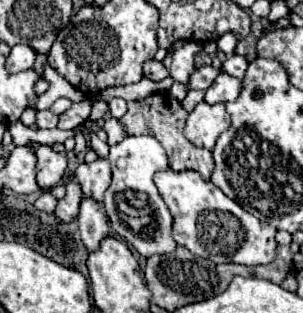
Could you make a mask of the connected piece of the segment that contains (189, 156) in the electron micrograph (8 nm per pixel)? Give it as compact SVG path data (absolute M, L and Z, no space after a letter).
M153 93L151 97L147 99L141 99L141 101L131 101L129 103L129 111L119 119L127 133L129 135L151 135L155 137L163 149L167 151L167 157L169 157L169 167L173 171L185 171L185 169L193 169L197 171L203 179L209 179L211 177L211 171L213 171L213 155L209 149L201 149L201 147L195 147L185 135L183 135L183 125L185 125L185 119L187 119L187 111L183 109L183 105L171 97L169 93Z

